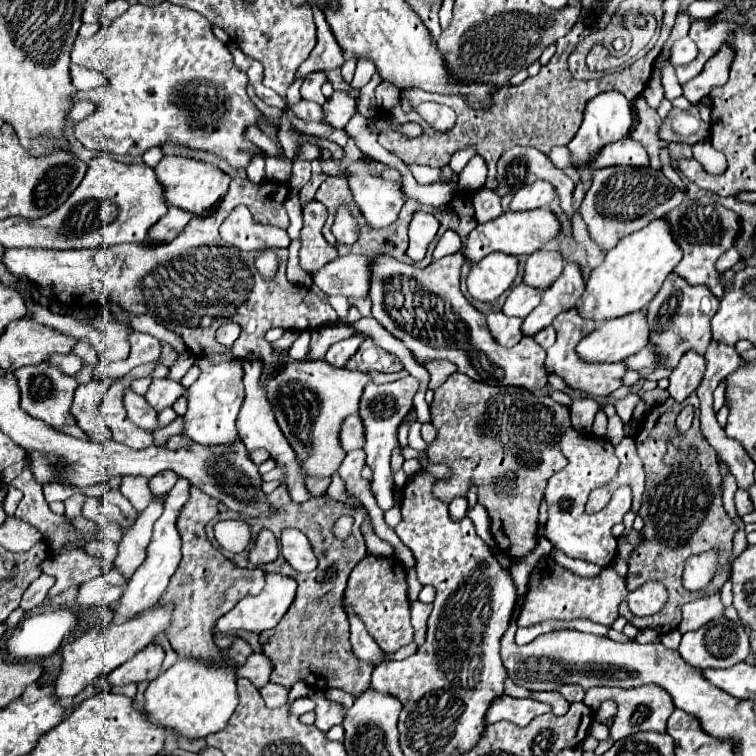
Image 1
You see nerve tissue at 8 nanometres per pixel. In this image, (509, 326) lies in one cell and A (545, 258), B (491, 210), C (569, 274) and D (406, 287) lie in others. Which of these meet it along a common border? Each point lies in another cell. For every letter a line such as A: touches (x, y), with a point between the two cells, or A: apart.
A: apart
B: apart
C: touches (521, 328)
D: touches (495, 338)

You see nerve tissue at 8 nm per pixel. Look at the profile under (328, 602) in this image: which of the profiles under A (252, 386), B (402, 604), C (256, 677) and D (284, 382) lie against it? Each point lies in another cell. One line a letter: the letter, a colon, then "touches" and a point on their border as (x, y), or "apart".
A: touches (291, 497)
B: touches (347, 581)
C: touches (272, 663)
D: touches (318, 495)

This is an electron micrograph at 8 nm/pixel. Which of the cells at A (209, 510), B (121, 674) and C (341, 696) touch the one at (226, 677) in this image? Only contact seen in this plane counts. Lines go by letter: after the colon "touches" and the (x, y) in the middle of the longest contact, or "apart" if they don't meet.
A: touches (202, 658)
B: touches (155, 677)
C: apart

